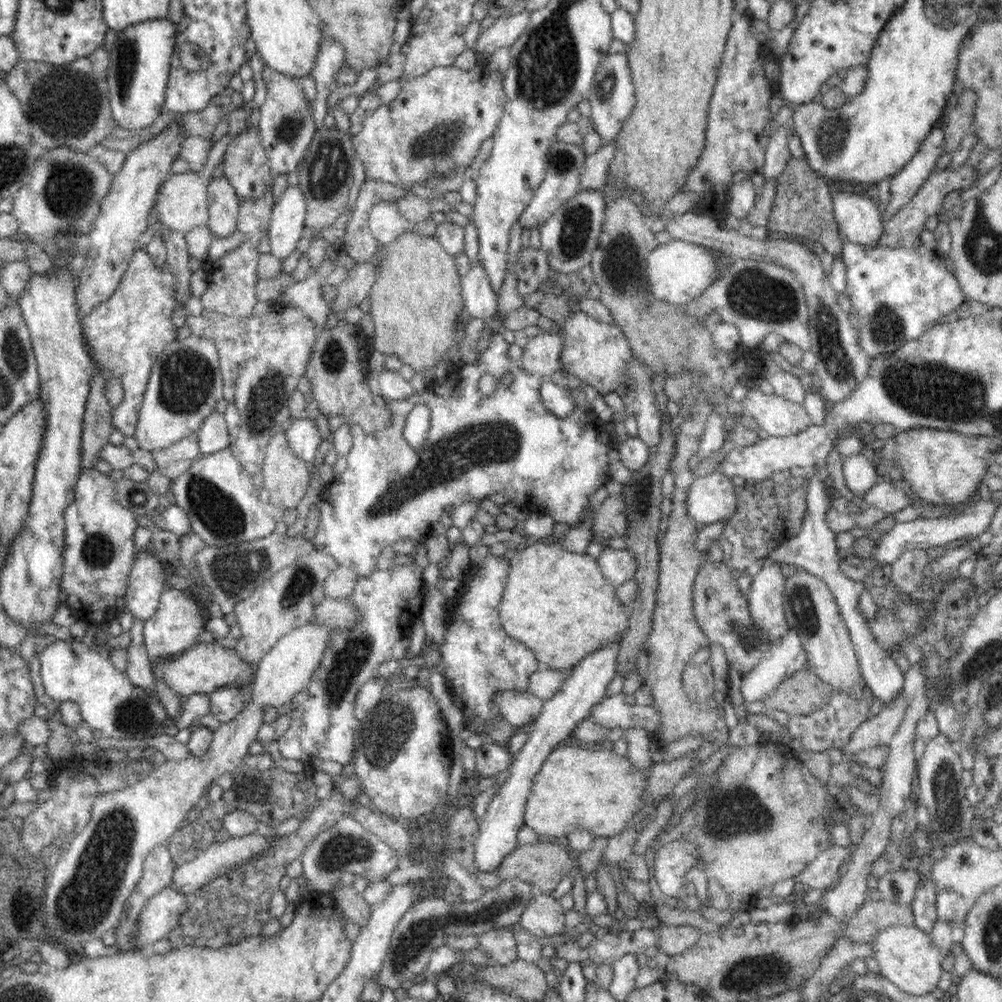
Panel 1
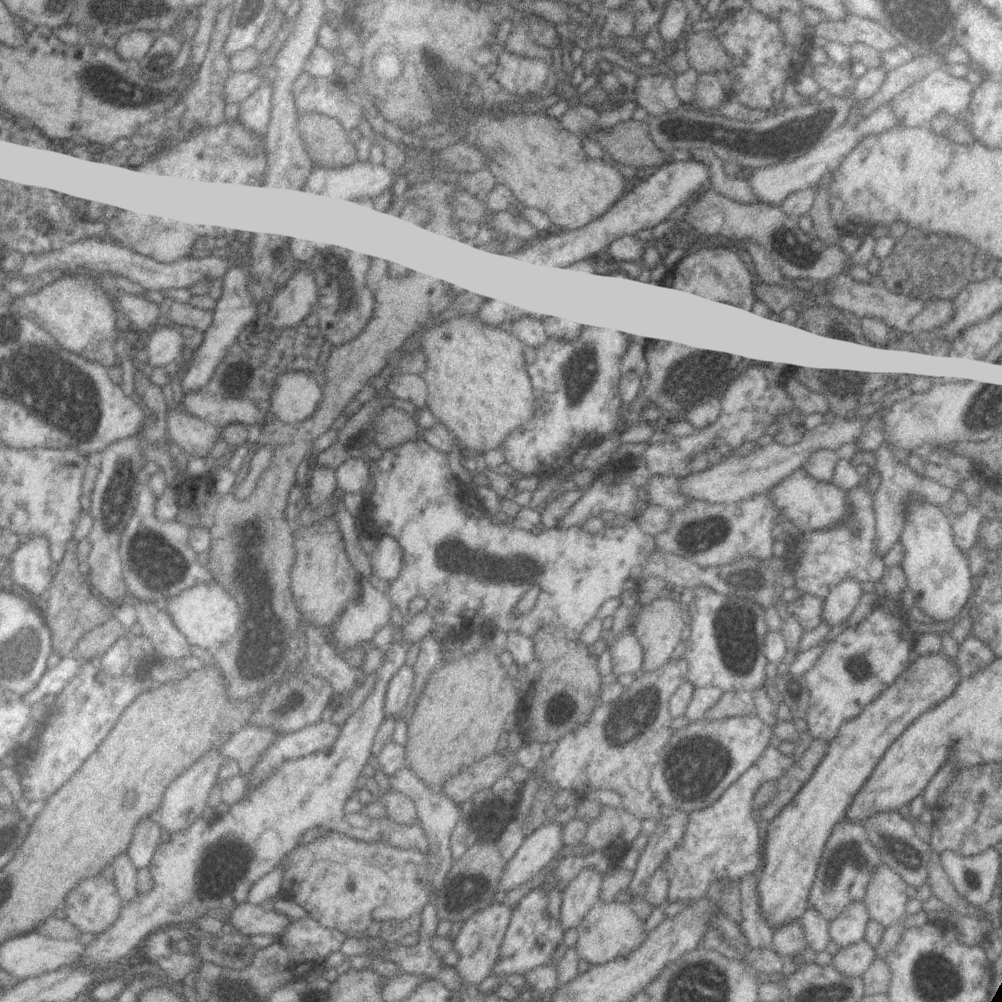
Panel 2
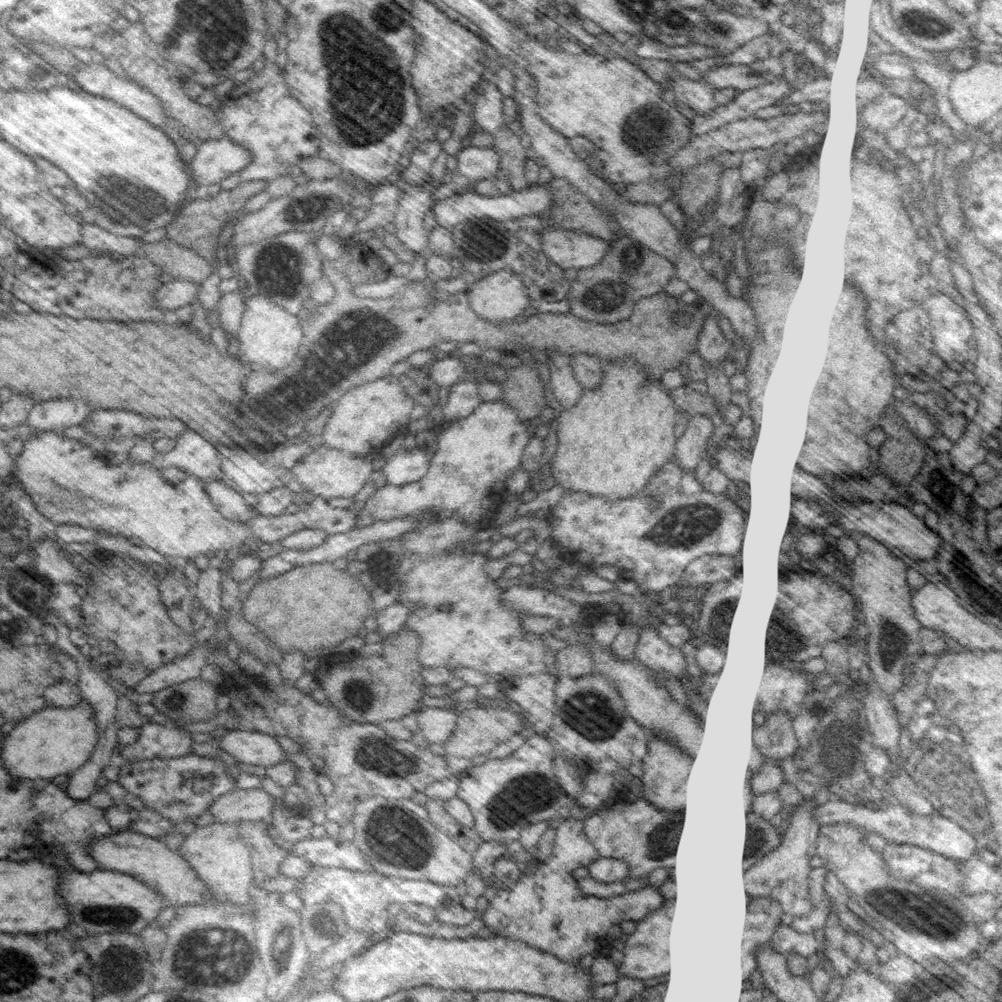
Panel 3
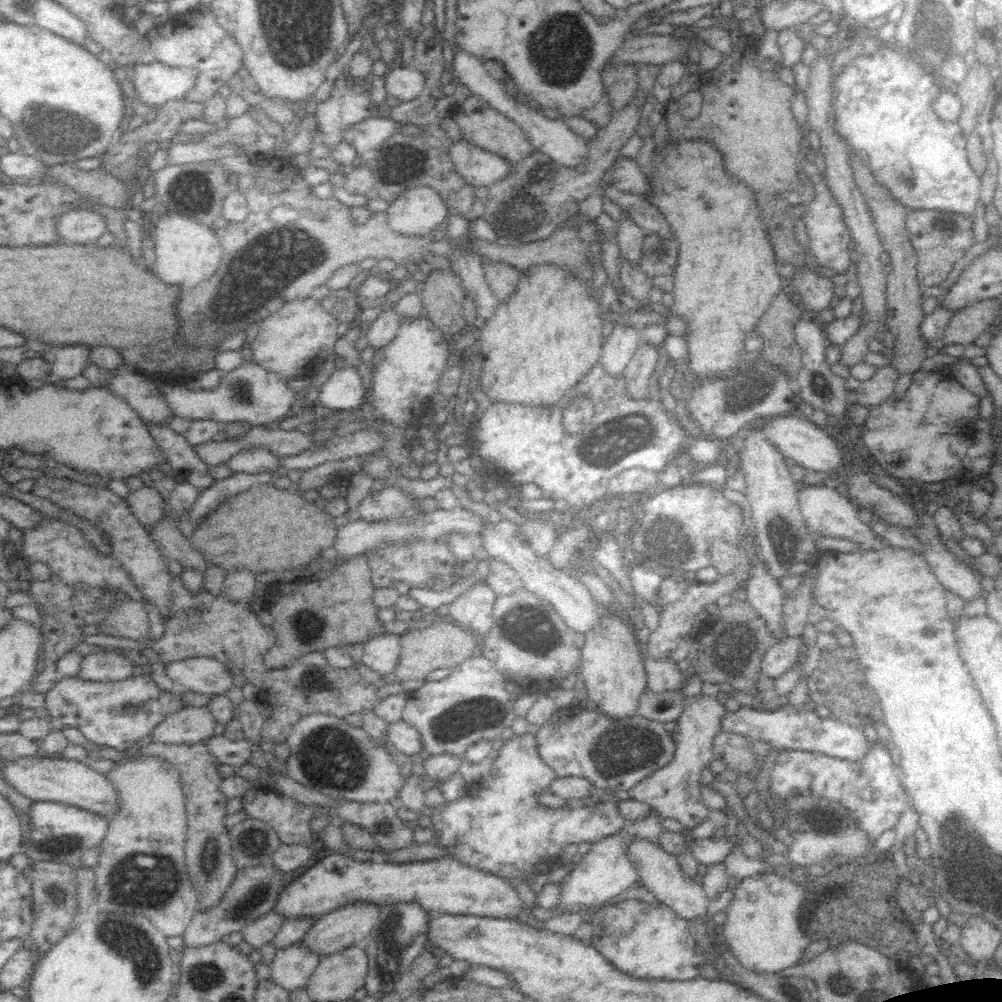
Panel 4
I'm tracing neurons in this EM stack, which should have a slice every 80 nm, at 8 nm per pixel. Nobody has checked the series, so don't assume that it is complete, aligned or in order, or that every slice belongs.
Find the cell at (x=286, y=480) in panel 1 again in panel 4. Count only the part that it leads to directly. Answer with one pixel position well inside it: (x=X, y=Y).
(x=426, y=648)

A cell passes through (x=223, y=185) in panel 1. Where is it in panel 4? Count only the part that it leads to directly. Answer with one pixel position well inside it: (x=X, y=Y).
(x=188, y=726)

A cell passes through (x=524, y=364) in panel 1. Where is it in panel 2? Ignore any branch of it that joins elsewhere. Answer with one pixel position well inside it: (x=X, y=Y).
(x=359, y=621)

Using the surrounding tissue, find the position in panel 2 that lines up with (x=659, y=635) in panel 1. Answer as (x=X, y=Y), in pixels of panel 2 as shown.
(x=416, y=314)

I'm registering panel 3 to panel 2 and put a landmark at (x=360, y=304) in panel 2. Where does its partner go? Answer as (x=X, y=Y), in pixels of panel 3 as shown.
(x=615, y=309)

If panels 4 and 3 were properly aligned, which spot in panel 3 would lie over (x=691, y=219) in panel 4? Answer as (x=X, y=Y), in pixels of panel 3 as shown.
(x=767, y=303)

